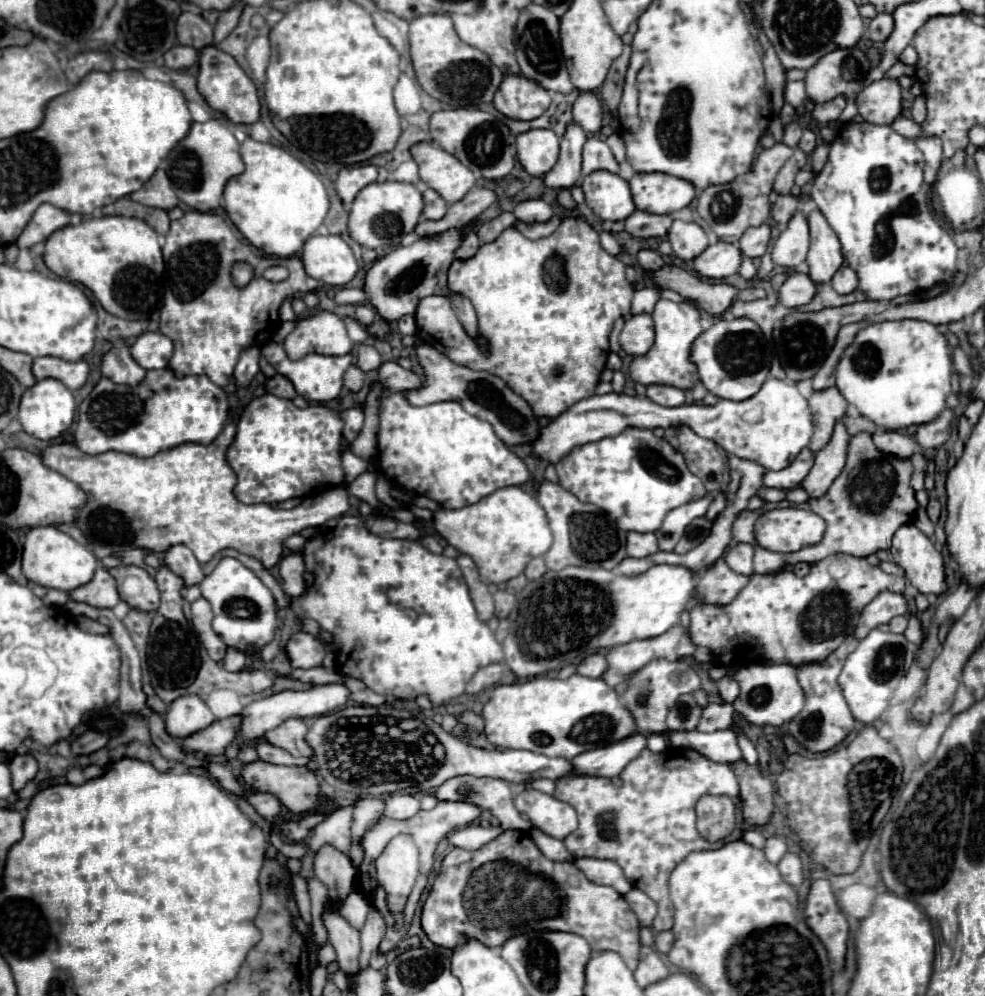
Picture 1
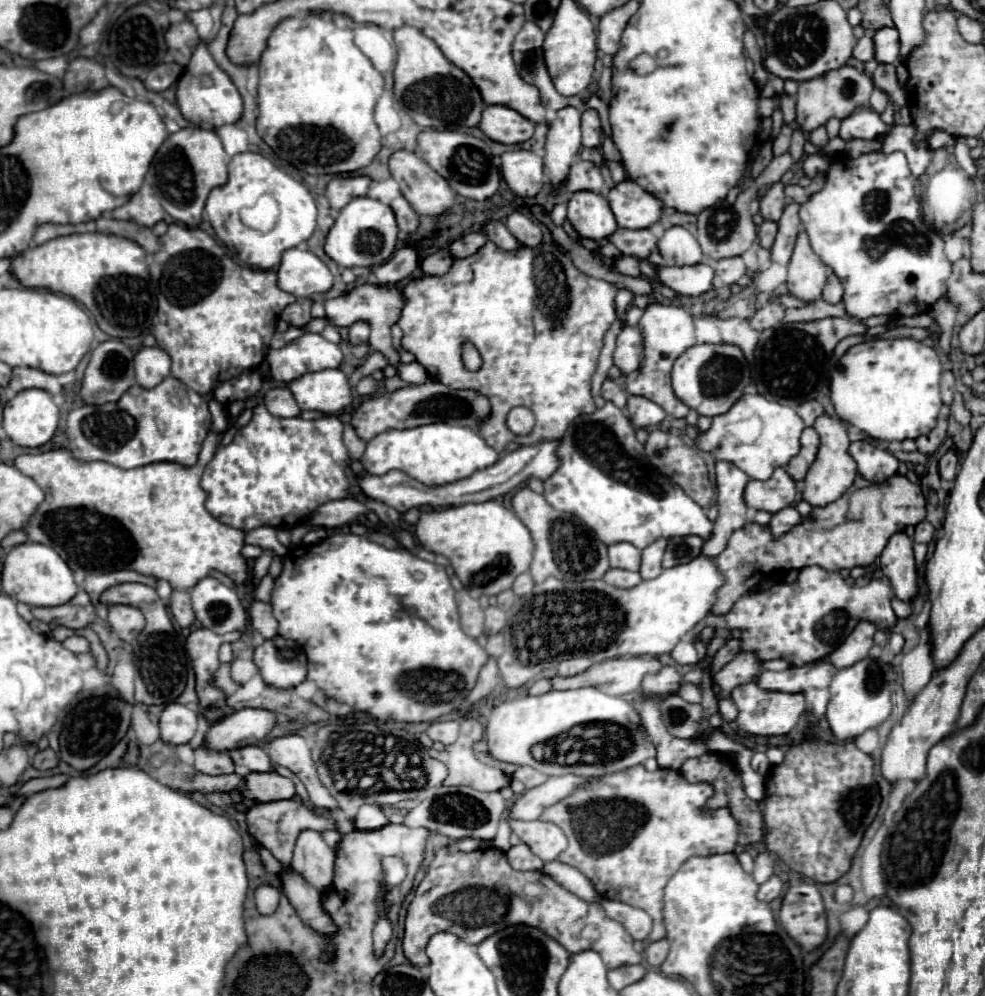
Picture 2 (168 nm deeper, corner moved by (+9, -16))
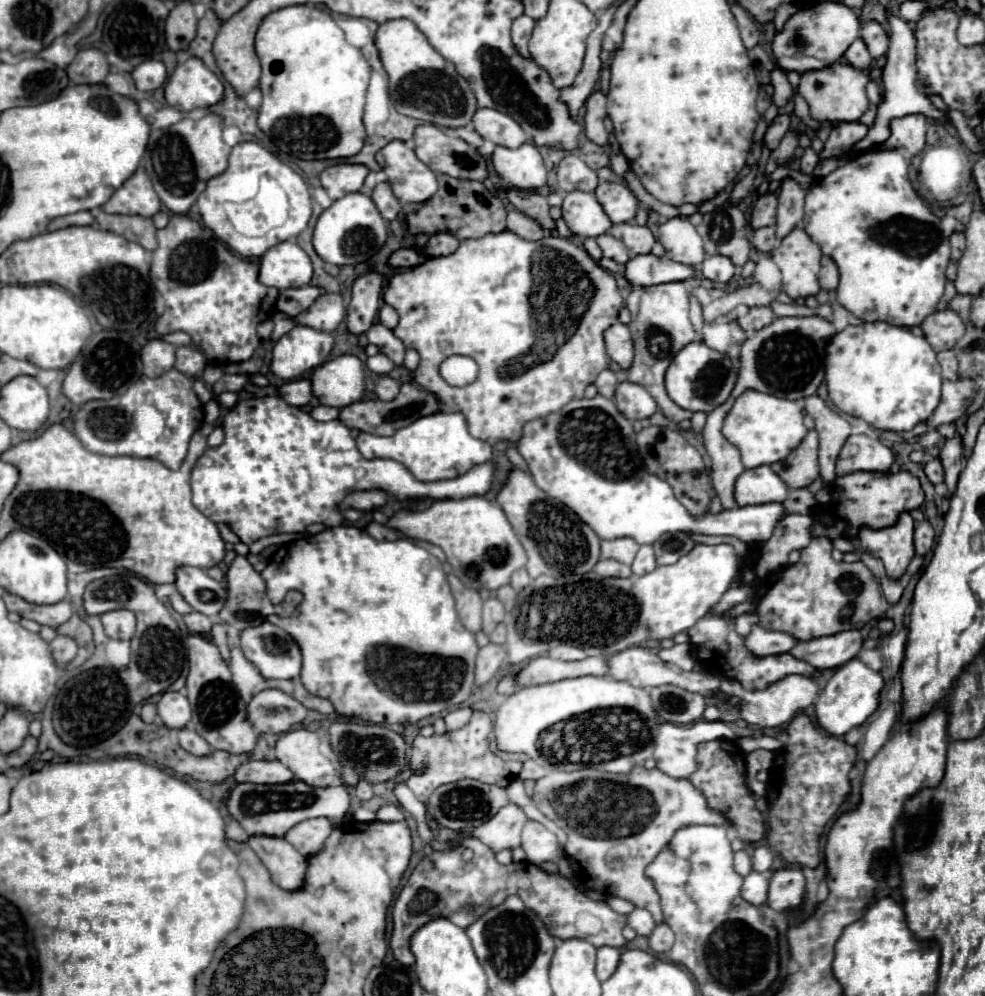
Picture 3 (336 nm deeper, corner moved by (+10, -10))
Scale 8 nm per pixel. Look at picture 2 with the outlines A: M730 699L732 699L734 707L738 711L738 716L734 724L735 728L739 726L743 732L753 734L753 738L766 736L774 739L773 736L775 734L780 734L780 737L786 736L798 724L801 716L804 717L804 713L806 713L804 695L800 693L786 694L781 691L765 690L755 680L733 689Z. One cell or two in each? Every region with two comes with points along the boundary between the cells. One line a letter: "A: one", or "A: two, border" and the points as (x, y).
A: one

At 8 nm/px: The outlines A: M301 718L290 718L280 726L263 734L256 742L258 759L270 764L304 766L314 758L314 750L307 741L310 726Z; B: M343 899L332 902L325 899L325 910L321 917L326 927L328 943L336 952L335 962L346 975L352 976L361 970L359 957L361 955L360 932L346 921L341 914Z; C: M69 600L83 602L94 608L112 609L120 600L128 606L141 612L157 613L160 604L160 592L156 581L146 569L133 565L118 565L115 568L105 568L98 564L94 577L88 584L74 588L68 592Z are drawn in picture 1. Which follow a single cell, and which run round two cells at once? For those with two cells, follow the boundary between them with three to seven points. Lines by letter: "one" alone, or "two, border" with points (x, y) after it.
A: two, border (263, 739), (266, 739), (273, 745), (286, 749), (296, 756), (303, 756), (309, 759)
B: one
C: two, border (107, 568), (107, 571), (115, 581), (117, 593), (121, 599)

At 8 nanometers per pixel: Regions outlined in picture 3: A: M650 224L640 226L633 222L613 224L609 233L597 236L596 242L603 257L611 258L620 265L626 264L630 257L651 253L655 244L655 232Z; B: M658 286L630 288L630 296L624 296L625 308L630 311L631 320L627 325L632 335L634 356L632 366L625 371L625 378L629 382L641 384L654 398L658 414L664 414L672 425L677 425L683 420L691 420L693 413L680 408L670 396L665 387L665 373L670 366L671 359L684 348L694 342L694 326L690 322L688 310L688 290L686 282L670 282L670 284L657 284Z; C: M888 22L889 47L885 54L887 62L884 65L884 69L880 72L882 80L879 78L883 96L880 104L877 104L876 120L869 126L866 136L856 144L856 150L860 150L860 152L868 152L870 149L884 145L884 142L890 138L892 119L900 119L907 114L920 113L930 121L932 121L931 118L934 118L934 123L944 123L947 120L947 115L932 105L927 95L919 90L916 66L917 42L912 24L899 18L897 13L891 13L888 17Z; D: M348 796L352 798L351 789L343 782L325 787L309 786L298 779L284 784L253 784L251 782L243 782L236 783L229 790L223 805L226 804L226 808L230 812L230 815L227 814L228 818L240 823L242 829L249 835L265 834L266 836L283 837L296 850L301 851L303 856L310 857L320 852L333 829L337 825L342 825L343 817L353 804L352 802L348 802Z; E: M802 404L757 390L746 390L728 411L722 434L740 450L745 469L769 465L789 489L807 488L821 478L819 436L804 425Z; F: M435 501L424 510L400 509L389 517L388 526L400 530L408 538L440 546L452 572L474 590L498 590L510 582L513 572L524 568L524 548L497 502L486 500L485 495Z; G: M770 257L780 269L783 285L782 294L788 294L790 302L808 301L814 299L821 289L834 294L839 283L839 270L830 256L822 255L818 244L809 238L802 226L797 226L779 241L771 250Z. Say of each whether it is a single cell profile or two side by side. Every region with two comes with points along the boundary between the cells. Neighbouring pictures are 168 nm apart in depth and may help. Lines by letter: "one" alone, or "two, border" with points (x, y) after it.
A: two, border (608, 233), (619, 239), (632, 255)
B: one
C: one
D: two, border (336, 825), (327, 817), (312, 817), (296, 823), (282, 836)
E: two, border (809, 429), (801, 442), (783, 458), (768, 464)
F: one
G: two, border (822, 255), (817, 274), (817, 280), (821, 288)

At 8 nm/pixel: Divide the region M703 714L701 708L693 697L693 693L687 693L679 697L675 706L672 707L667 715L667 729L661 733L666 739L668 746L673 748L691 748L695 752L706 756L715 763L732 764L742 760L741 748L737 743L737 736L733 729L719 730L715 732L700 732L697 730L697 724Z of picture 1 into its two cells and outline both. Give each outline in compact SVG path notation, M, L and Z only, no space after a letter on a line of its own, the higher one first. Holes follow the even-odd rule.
M693 693L684 694L679 697L667 715L667 729L674 731L695 730L701 714L703 714L703 708L695 702Z
M666 729L661 735L666 739L669 747L691 748L715 763L730 765L743 759L733 729L707 733L697 729L689 731Z

